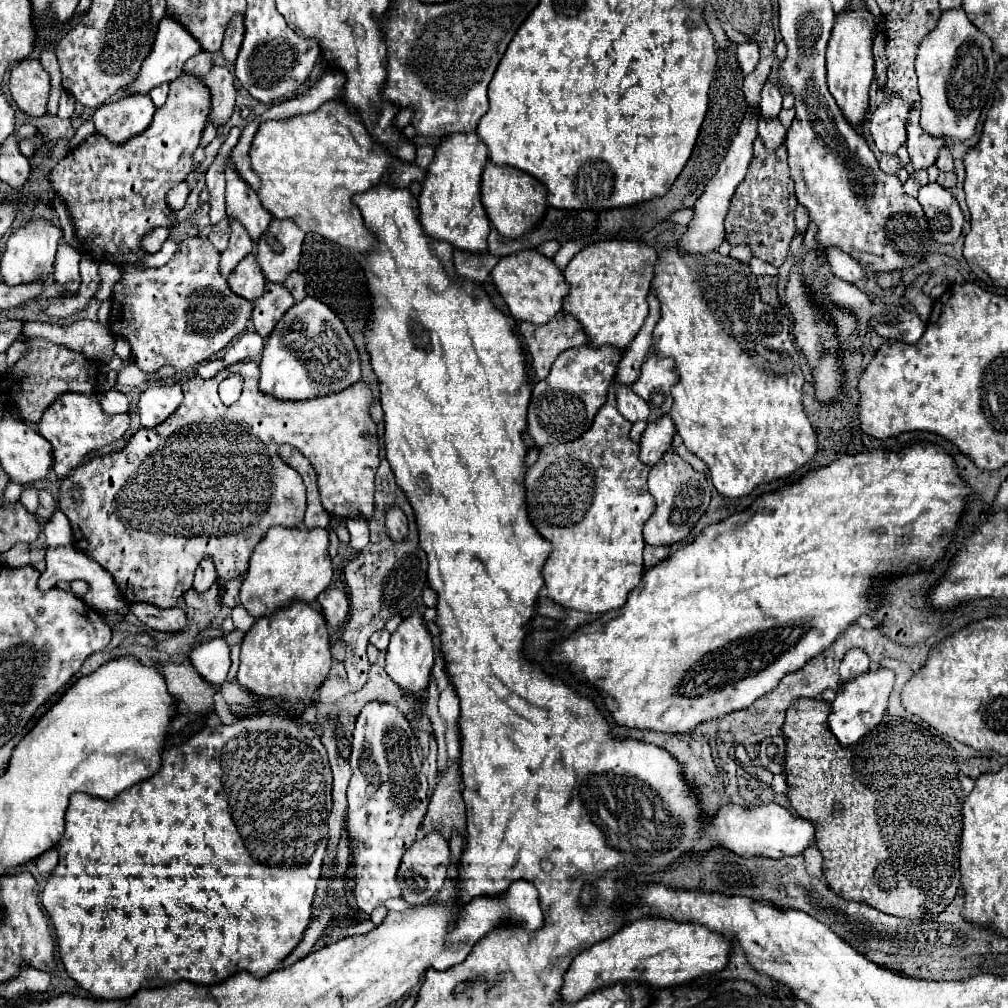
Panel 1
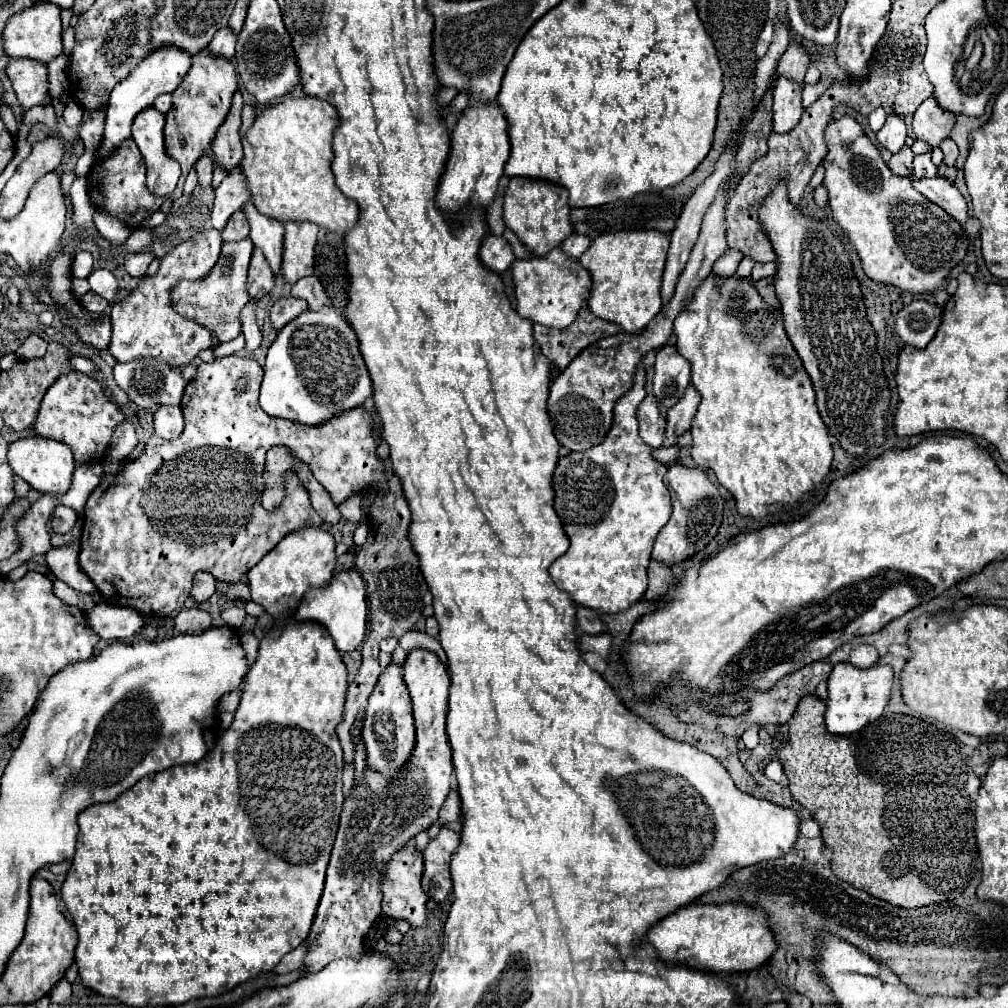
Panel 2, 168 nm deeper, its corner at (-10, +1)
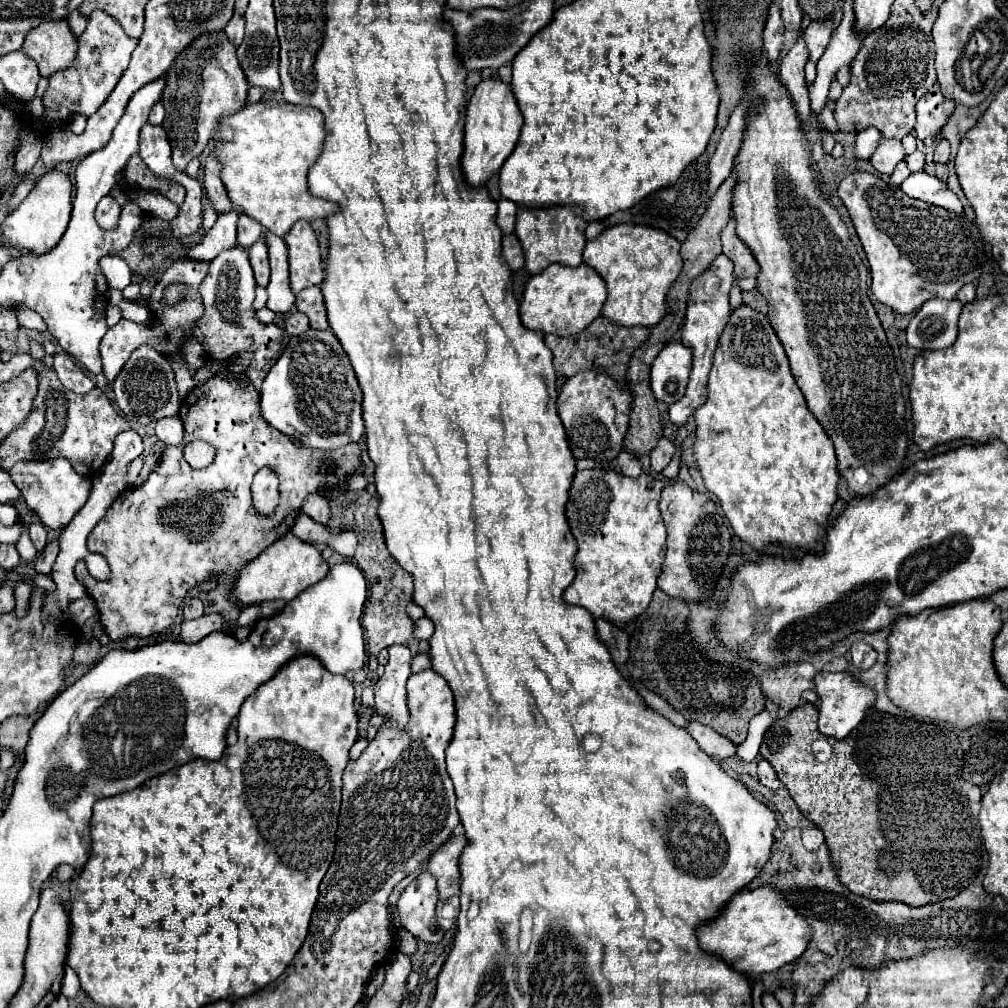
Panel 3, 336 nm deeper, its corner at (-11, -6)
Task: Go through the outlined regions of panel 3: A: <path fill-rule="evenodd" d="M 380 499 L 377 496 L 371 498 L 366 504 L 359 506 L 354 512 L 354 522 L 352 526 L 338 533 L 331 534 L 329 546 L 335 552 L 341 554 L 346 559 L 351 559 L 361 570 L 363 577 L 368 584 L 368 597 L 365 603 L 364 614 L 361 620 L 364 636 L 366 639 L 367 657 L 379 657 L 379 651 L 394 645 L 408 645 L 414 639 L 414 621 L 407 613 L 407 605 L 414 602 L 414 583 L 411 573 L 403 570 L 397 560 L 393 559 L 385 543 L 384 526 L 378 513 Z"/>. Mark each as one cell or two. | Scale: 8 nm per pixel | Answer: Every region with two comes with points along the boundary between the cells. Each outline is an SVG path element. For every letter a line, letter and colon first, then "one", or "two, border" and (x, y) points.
A: two, border (351, 527), (357, 540), (356, 549), (351, 558)

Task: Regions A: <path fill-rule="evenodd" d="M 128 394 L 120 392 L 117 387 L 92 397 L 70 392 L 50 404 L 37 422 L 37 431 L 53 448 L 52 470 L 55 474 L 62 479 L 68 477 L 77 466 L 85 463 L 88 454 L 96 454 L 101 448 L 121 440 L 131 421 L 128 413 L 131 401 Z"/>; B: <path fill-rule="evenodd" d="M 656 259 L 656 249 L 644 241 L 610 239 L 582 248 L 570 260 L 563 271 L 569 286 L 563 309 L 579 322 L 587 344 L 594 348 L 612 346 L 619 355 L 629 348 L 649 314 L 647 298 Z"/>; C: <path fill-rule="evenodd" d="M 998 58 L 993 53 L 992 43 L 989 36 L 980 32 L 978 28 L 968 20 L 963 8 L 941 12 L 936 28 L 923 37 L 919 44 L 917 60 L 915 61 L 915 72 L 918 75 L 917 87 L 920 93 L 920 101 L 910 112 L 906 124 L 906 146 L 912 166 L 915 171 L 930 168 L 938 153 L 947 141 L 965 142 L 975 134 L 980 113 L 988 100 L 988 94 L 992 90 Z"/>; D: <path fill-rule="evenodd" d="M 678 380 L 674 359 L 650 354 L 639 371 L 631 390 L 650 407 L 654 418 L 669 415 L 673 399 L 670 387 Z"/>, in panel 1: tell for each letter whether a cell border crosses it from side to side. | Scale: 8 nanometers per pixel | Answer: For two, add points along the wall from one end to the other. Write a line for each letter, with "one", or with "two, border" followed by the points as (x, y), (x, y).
A: two, border (98, 395), (99, 404), (106, 412), (110, 414), (117, 412), (127, 413)
B: one
C: two, border (917, 105), (920, 111), (919, 125), (925, 131), (946, 141)
D: one

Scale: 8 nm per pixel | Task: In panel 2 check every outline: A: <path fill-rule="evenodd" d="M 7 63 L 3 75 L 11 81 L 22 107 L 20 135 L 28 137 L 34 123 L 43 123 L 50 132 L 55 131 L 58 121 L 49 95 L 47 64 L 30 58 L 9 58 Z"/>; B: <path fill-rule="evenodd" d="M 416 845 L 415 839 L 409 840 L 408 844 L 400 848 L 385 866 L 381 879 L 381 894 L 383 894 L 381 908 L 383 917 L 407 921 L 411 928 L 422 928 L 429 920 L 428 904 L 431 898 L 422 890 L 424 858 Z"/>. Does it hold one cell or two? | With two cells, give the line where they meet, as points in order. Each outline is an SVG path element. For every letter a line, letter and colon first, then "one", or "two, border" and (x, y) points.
A: two, border (48, 93), (41, 105), (32, 106), (24, 115)
B: one

